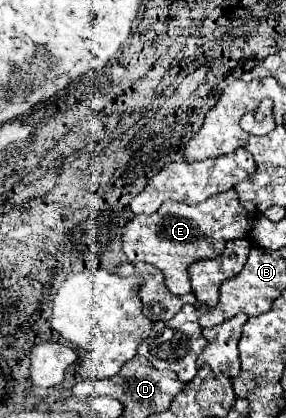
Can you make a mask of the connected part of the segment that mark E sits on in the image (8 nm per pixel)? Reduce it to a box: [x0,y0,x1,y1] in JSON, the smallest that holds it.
[123,190,253,294]

